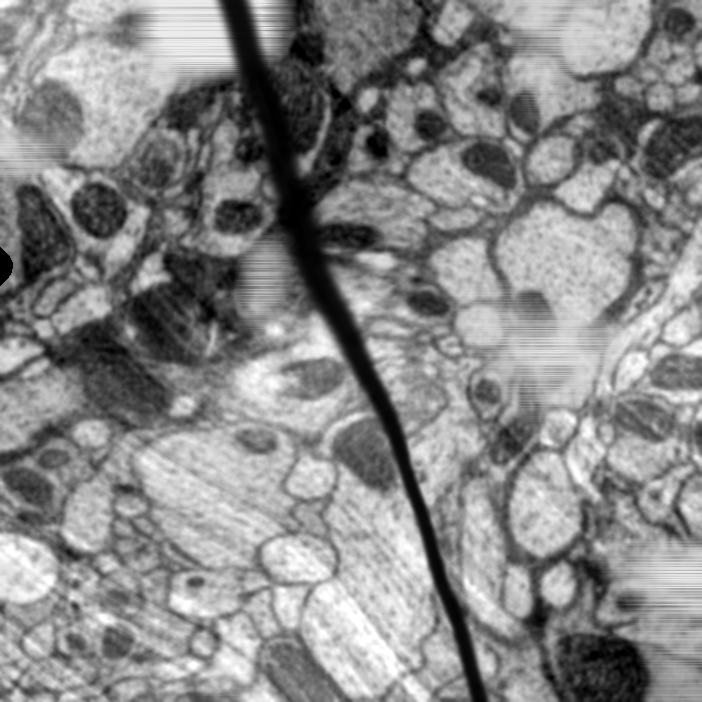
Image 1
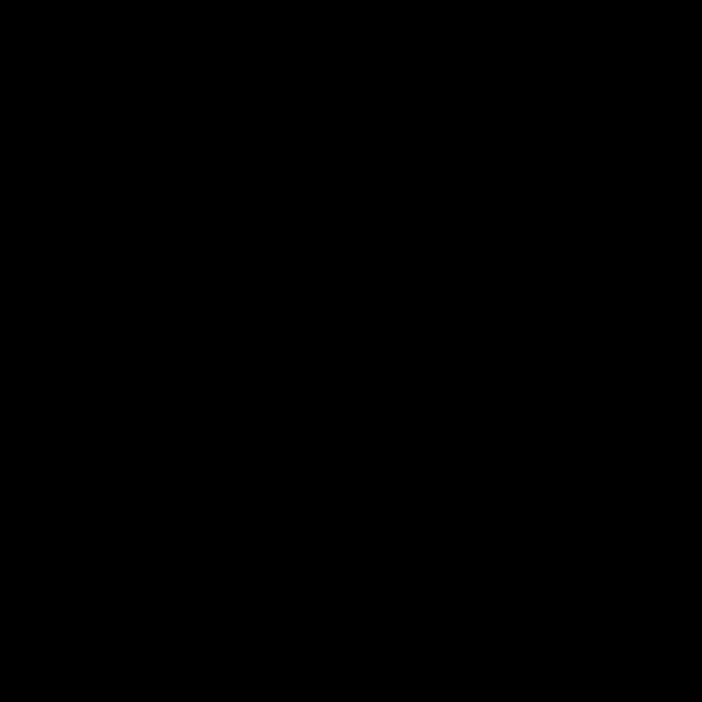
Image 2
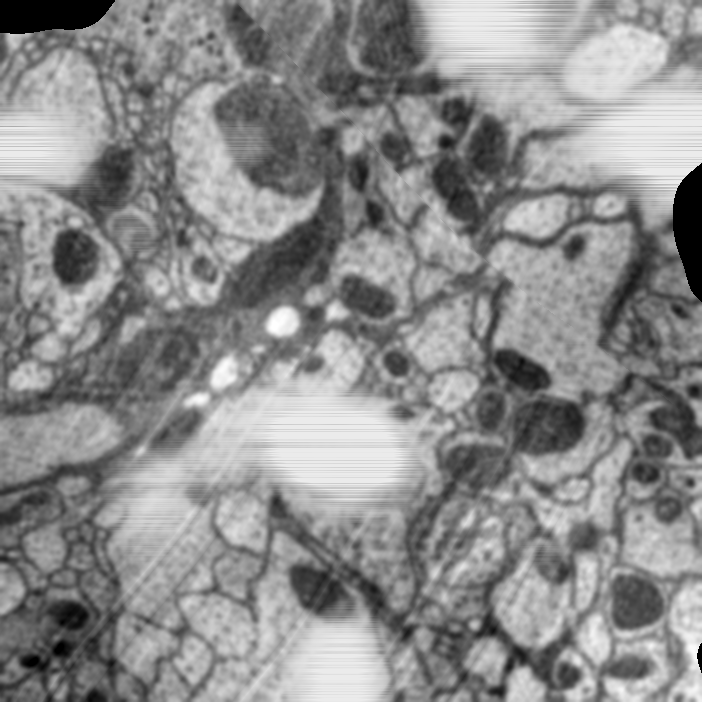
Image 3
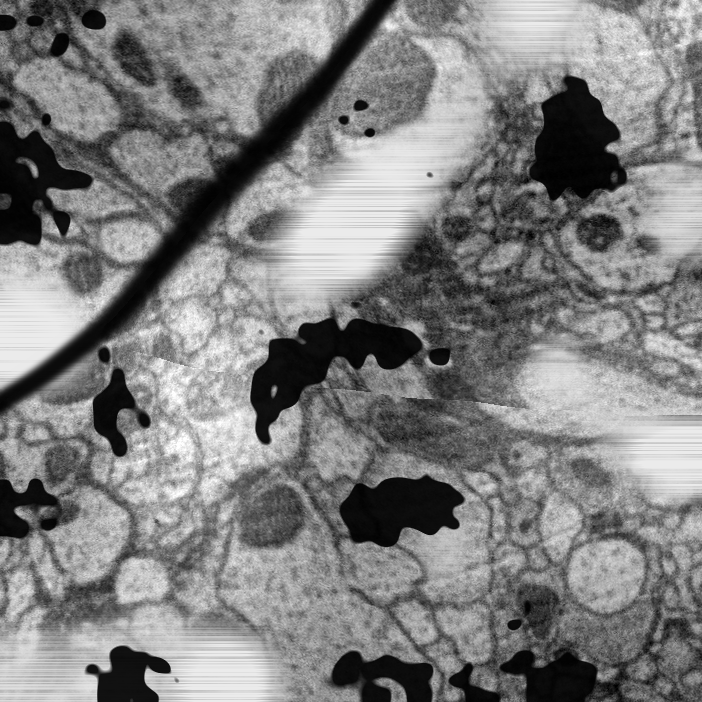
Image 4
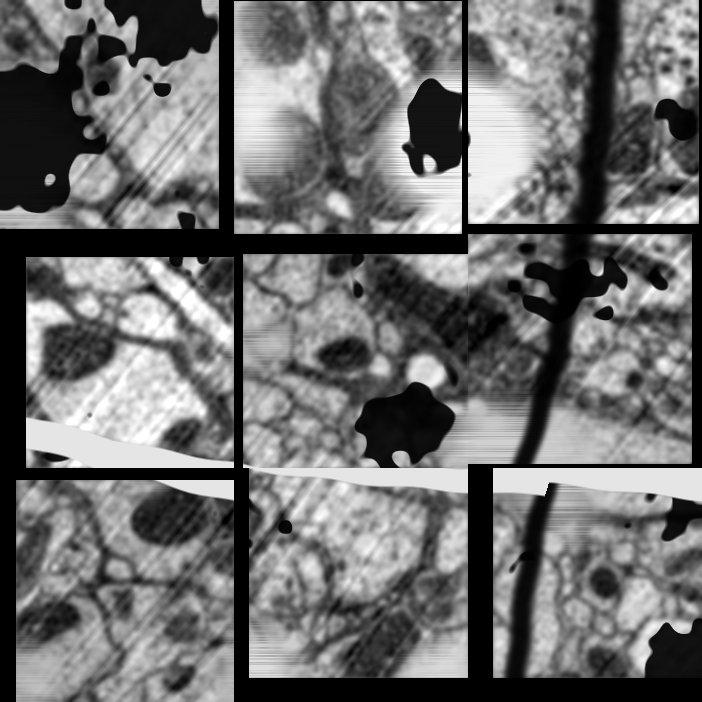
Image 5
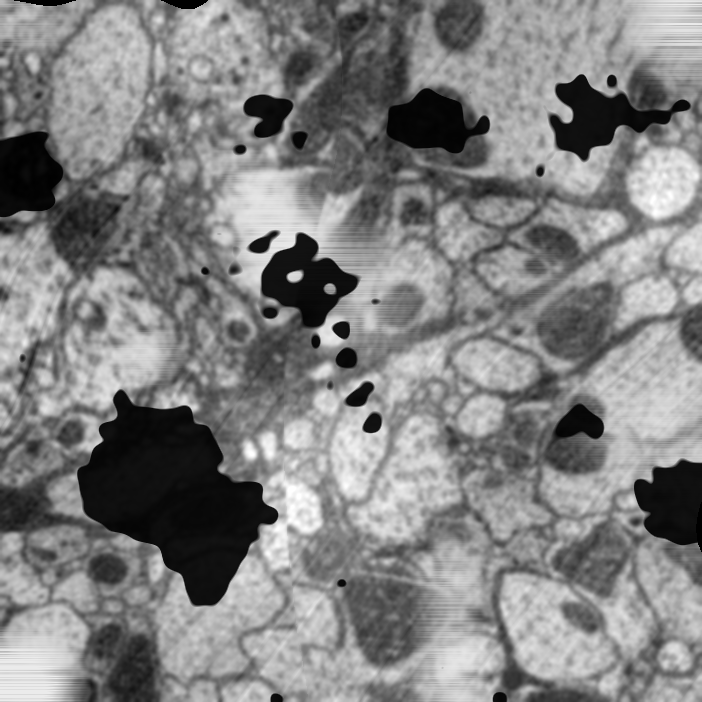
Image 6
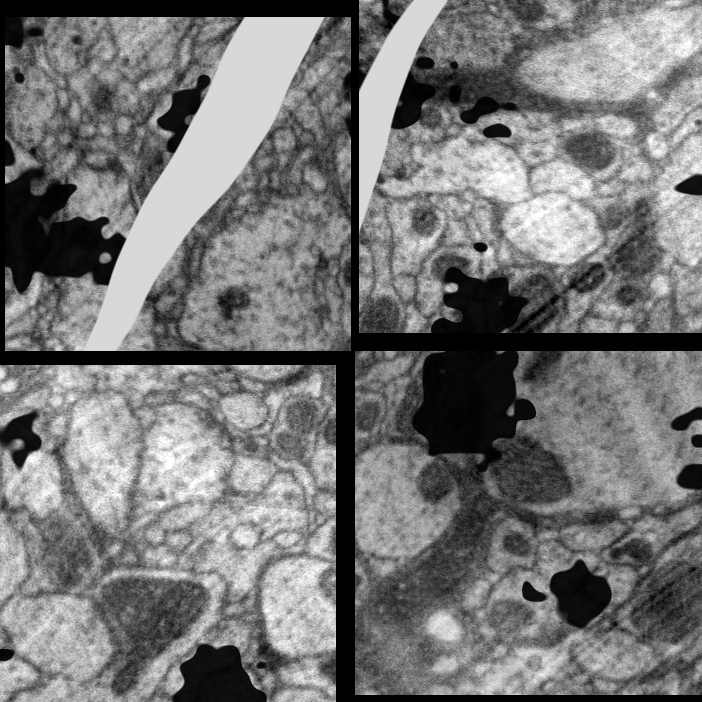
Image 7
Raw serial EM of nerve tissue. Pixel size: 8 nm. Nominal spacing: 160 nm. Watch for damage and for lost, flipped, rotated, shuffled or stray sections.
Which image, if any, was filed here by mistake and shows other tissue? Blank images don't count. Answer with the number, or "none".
none

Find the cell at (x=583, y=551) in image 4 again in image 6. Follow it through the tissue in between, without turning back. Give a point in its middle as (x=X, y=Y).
(x=52, y=636)

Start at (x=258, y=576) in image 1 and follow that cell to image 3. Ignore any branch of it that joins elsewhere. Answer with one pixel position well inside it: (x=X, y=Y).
(x=139, y=642)

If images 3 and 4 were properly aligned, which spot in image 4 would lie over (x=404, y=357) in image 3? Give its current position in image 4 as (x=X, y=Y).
(x=246, y=264)

